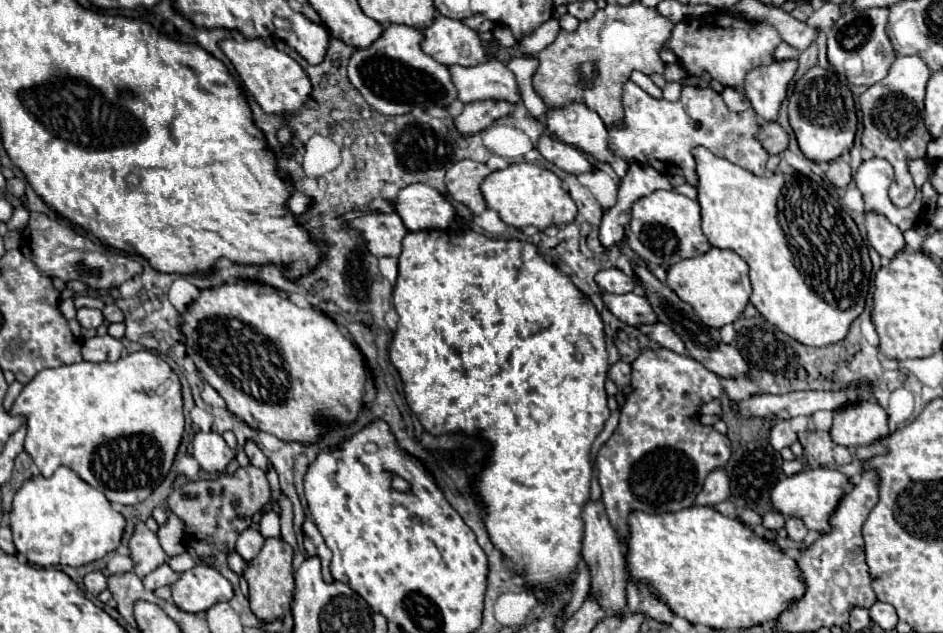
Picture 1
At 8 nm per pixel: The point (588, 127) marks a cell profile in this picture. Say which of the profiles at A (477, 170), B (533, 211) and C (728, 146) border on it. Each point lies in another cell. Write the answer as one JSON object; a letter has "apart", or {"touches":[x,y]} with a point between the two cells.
{"A":"apart","B":"apart","C":{"touches":[608,144]}}

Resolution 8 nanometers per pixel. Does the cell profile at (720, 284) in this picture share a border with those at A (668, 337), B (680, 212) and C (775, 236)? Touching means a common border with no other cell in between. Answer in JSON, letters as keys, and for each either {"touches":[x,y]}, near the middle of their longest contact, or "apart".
{"A":"apart","B":{"touches":[689,258]},"C":{"touches":[743,260]}}

